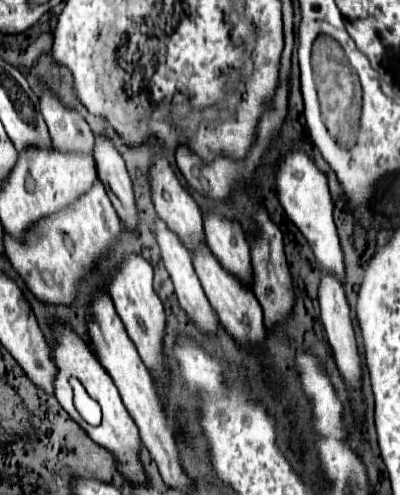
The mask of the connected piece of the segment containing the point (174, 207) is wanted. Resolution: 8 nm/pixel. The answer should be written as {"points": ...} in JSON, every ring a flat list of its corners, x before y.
{"points":[[155,157,155,165,151,169,151,193,153,193,153,203,157,209,157,215,165,221,165,225,185,243,187,251,193,253,193,243,205,243,205,231,203,231,203,217,193,201,193,197,181,187,179,179,175,177,171,165,163,157]]}

